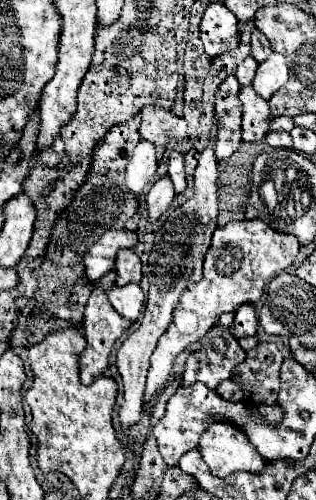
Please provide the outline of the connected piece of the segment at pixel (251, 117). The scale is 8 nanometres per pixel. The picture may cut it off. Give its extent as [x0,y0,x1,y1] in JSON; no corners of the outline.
[240,85,272,141]

